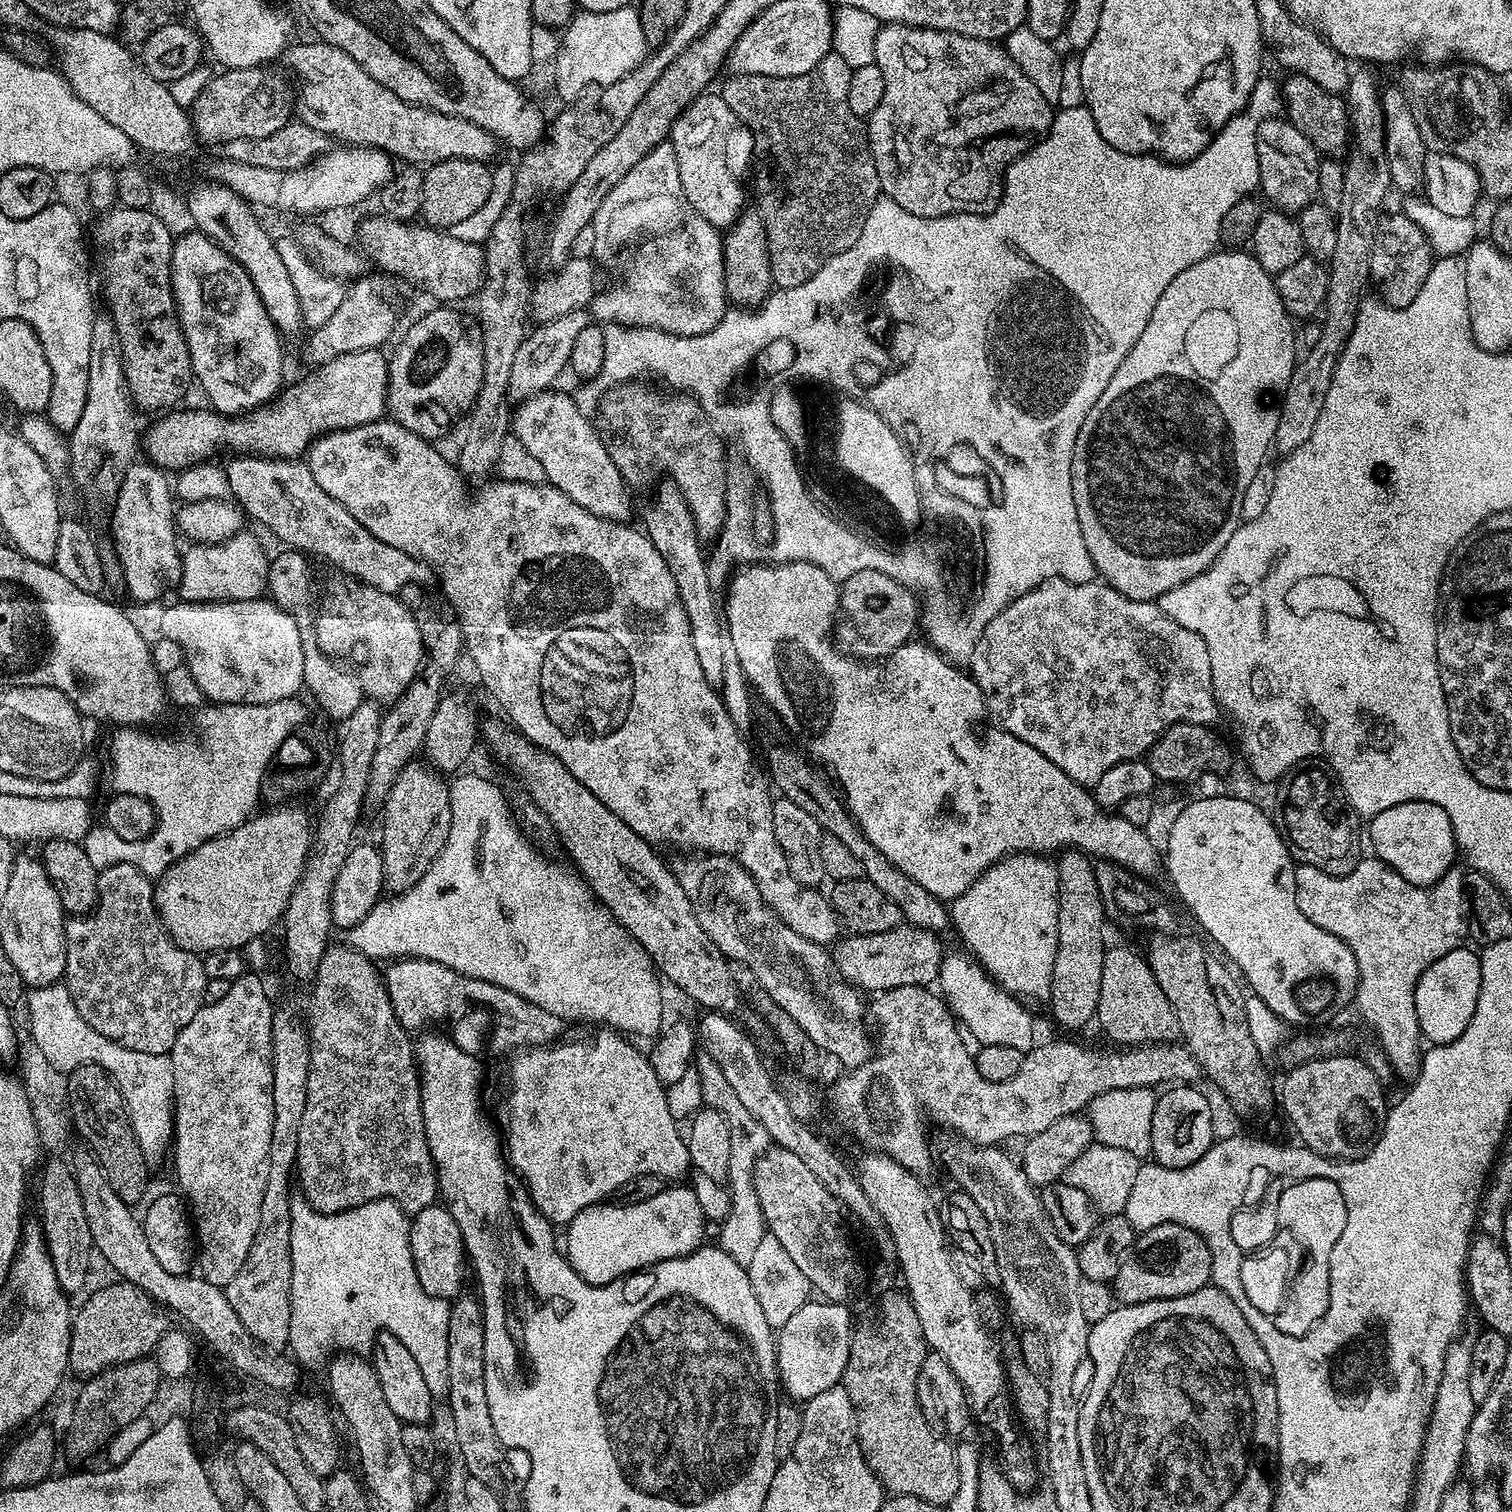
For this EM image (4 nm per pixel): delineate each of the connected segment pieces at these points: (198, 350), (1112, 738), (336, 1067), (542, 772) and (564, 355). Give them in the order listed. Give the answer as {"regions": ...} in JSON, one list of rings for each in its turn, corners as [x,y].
{"regions":[[[[189,230],[185,236],[177,235],[172,246],[172,293],[176,299],[176,314],[180,317],[180,328],[184,331],[184,337],[188,343],[188,349],[190,350],[192,375],[195,383],[197,385],[200,383],[200,388],[204,391],[205,398],[209,400],[205,401],[207,401],[215,411],[220,412],[224,416],[238,416],[254,412],[257,408],[261,408],[261,406],[268,403],[268,401],[275,400],[278,393],[281,391],[282,385],[285,383],[284,352],[280,349],[282,336],[270,322],[270,318],[266,314],[266,310],[262,306],[262,302],[258,298],[254,286],[250,282],[250,278],[242,270],[242,266],[240,264],[235,264],[209,236],[204,236],[195,230]]],[[[1047,580],[1030,589],[1026,594],[1022,594],[1022,598],[1018,598],[1014,602],[1010,602],[1010,606],[1006,610],[1002,610],[1002,614],[998,614],[998,618],[990,618],[990,626],[986,626],[982,630],[982,638],[978,638],[978,642],[974,646],[974,654],[970,665],[970,675],[975,680],[976,685],[982,690],[984,701],[988,707],[988,715],[999,727],[1005,732],[1014,734],[1014,738],[1018,738],[1022,742],[1026,742],[1026,746],[1034,746],[1034,750],[1038,750],[1038,754],[1046,754],[1046,758],[1050,758],[1050,762],[1054,762],[1054,766],[1058,766],[1058,770],[1062,770],[1066,774],[1070,774],[1070,778],[1074,778],[1074,782],[1085,786],[1094,786],[1098,782],[1098,778],[1102,778],[1102,774],[1106,774],[1106,770],[1110,770],[1110,766],[1118,766],[1118,762],[1126,762],[1127,760],[1139,760],[1147,757],[1149,753],[1161,743],[1160,735],[1168,732],[1172,728],[1172,724],[1198,724],[1201,726],[1212,726],[1219,716],[1222,716],[1220,703],[1216,700],[1216,696],[1212,692],[1212,675],[1210,674],[1210,650],[1206,650],[1206,642],[1202,642],[1202,638],[1198,634],[1194,634],[1194,630],[1186,630],[1186,626],[1178,626],[1178,622],[1174,622],[1166,614],[1162,614],[1159,603],[1151,600],[1131,600],[1126,598],[1118,590],[1114,590],[1108,584],[1103,582],[1093,582],[1091,584],[1075,584],[1074,582],[1066,582],[1065,580]]],[[[329,947],[320,960],[320,965],[316,971],[314,979],[311,981],[312,1001],[308,1004],[308,1016],[306,1012],[306,1023],[308,1025],[308,1041],[310,1042],[310,1066],[308,1067],[308,1089],[306,1090],[306,1110],[302,1113],[302,1126],[298,1130],[298,1154],[294,1165],[295,1175],[298,1177],[298,1188],[301,1188],[303,1199],[307,1200],[308,1204],[315,1212],[331,1214],[333,1212],[344,1212],[347,1208],[353,1208],[359,1204],[365,1204],[371,1200],[392,1200],[398,1205],[405,1214],[415,1214],[427,1207],[435,1205],[438,1200],[438,1185],[436,1183],[436,1164],[432,1161],[432,1151],[428,1145],[426,1138],[426,1130],[424,1129],[424,1119],[422,1118],[422,1102],[420,1101],[420,1074],[416,1063],[416,1053],[414,1051],[413,1041],[410,1039],[409,1033],[405,1032],[404,1028],[398,1022],[398,1018],[392,1009],[392,1003],[388,997],[388,992],[384,988],[381,969],[375,968],[366,957],[360,952],[355,952],[352,948],[335,948]]],[[[485,723],[482,728],[483,739],[485,736],[492,743],[497,758],[524,783],[524,788],[532,795],[537,810],[552,823],[553,830],[560,835],[569,858],[576,863],[577,870],[581,872],[577,873],[591,888],[592,895],[607,908],[612,919],[623,926],[646,950],[657,973],[667,983],[669,980],[678,991],[685,992],[694,1003],[701,1004],[701,1009],[732,1014],[740,1000],[742,1001],[742,996],[736,991],[730,978],[729,961],[720,953],[718,946],[710,942],[706,930],[698,926],[698,918],[690,906],[690,898],[686,898],[686,892],[682,890],[675,871],[664,865],[656,853],[659,851],[653,845],[643,840],[634,830],[630,830],[630,826],[626,826],[626,822],[622,822],[618,814],[602,806],[602,802],[598,802],[598,798],[594,798],[594,794],[590,794],[590,790],[586,790],[586,786],[582,786],[582,782],[578,782],[578,778],[574,778],[574,774],[570,774],[566,766],[562,766],[559,758],[552,756],[545,748],[530,743],[515,728],[504,724]]],[[[583,311],[571,312],[557,320],[541,323],[533,332],[531,329],[525,335],[522,346],[518,346],[518,355],[514,357],[514,367],[510,370],[509,401],[528,400],[534,394],[549,391],[555,385],[552,383],[569,367],[574,342],[586,323],[584,315]]]]}

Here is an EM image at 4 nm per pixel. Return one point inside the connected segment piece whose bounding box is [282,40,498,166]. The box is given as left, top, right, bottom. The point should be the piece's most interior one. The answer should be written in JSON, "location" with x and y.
{"location":[336,97]}

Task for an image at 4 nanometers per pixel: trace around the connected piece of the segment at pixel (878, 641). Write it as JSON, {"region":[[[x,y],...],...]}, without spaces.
{"region":[[[862,570],[843,581],[839,594],[842,615],[835,625],[834,639],[847,655],[864,662],[875,662],[913,639],[912,631],[915,633],[918,628],[918,596],[911,588],[878,570]]]}

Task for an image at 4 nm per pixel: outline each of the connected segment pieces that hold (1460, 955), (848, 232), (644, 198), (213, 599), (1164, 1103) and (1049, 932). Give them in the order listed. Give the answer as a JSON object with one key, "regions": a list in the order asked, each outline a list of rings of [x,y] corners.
{"regions":[[[[1468,946],[1450,950],[1438,962],[1434,962],[1418,978],[1414,990],[1414,1010],[1418,1014],[1420,1035],[1429,1045],[1454,1042],[1470,1026],[1474,1010],[1478,1006],[1478,994],[1482,986],[1480,957]]],[[[827,56],[822,64],[814,70],[786,78],[785,80],[771,80],[768,76],[737,76],[731,77],[732,81],[722,89],[722,95],[726,106],[734,110],[734,114],[743,124],[752,131],[752,159],[754,161],[754,176],[756,172],[756,201],[764,229],[766,230],[766,242],[768,243],[768,257],[770,258],[770,270],[772,271],[772,283],[775,284],[798,284],[805,281],[818,271],[818,269],[832,256],[847,250],[854,242],[860,240],[862,226],[866,226],[866,218],[870,214],[872,204],[876,197],[881,195],[880,183],[878,182],[878,170],[874,166],[872,151],[868,145],[866,124],[863,119],[852,113],[852,104],[846,98],[842,98],[842,78],[852,78],[853,69],[848,63],[837,56]]],[[[671,142],[654,146],[650,154],[642,158],[630,169],[630,174],[622,178],[602,198],[598,214],[594,214],[590,225],[594,230],[594,250],[592,256],[601,265],[612,264],[616,260],[616,240],[640,240],[636,249],[620,264],[620,280],[608,289],[597,291],[590,305],[591,319],[605,325],[622,324],[633,328],[657,328],[675,336],[697,336],[706,334],[718,326],[726,311],[724,295],[724,242],[721,233],[690,202],[682,190],[682,178],[678,178],[678,162]]],[[[241,530],[238,534],[234,534],[230,538],[226,538],[217,544],[195,544],[189,547],[189,552],[185,551],[182,556],[180,566],[180,579],[178,581],[179,599],[190,604],[217,604],[219,600],[229,600],[230,602],[246,602],[247,600],[258,600],[265,595],[268,586],[268,566],[270,563],[269,553],[264,553],[264,548],[260,545],[260,540],[256,536],[251,536],[248,530]]],[[[1196,1086],[1165,1087],[1156,1097],[1154,1118],[1150,1122],[1151,1159],[1167,1168],[1185,1168],[1198,1162],[1213,1143],[1211,1102]]],[[[1017,854],[987,868],[971,888],[967,888],[950,904],[950,924],[960,931],[969,953],[981,968],[1017,998],[1047,997],[1054,974],[1054,958],[1058,950],[1058,906],[1060,905],[1060,870],[1051,859],[1040,854]]]]}

